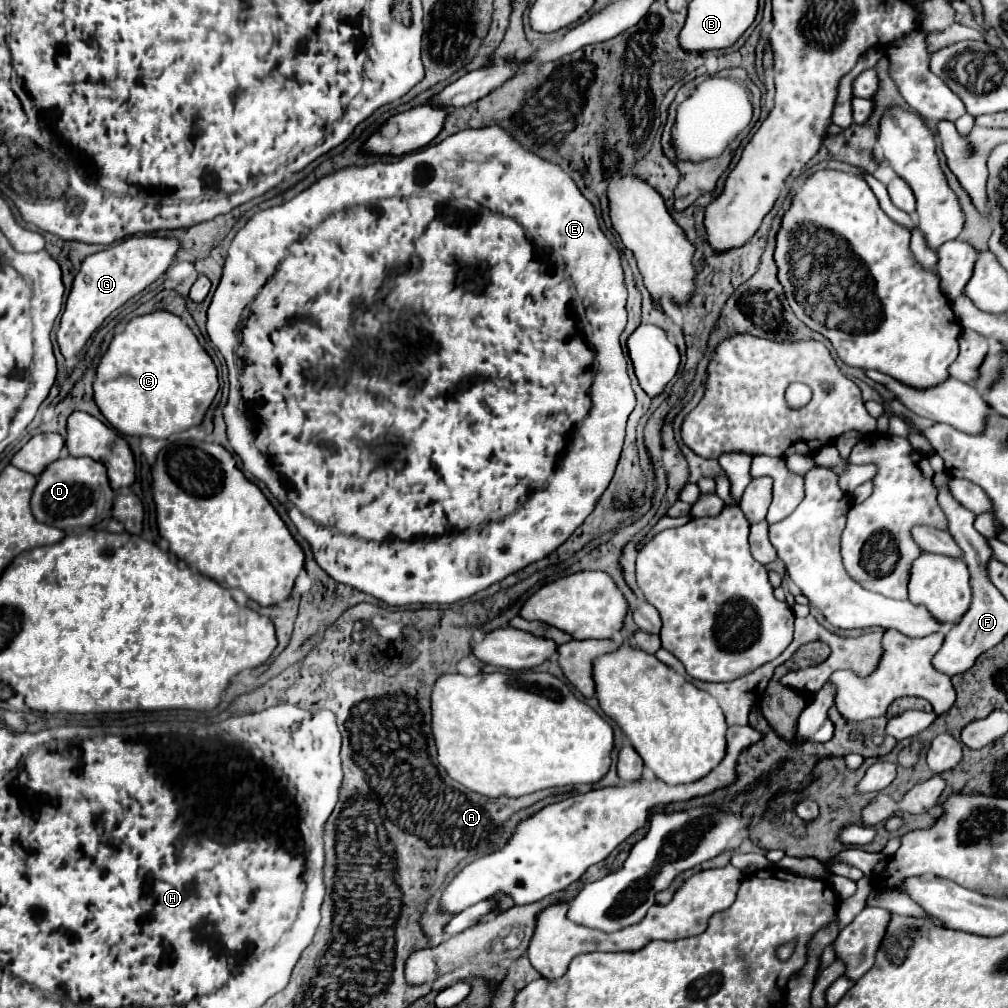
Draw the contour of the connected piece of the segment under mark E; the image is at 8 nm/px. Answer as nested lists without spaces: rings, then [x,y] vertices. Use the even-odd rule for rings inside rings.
[[[498,125],[459,131],[436,145],[408,153],[398,161],[340,169],[318,179],[294,199],[258,211],[232,239],[220,285],[208,307],[208,335],[224,355],[228,368],[230,394],[223,415],[229,444],[242,457],[244,467],[256,479],[264,481],[270,493],[286,505],[298,533],[310,543],[316,563],[334,581],[350,585],[388,605],[456,603],[552,553],[592,513],[598,497],[606,491],[622,451],[626,419],[636,405],[626,359],[620,349],[620,333],[626,327],[624,305],[626,285],[622,259],[600,231],[590,201],[578,191],[566,171],[556,163],[542,161],[537,154],[520,149],[520,145],[510,139],[510,133]],[[306,227],[312,229],[302,237]],[[478,269],[482,269],[488,279],[482,279]],[[302,429],[304,439],[298,439]]]

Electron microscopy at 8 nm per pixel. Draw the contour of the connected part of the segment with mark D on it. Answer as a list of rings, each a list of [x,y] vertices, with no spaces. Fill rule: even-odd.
[[[64,457],[56,463],[50,463],[46,471],[36,481],[32,493],[32,513],[40,523],[58,527],[64,533],[70,533],[78,527],[92,527],[100,523],[112,509],[114,491],[110,489],[106,467],[90,457]]]

